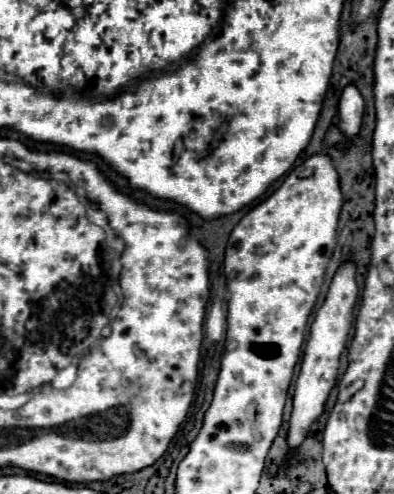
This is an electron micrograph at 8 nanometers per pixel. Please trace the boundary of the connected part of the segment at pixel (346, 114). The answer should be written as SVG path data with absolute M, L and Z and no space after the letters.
M353 83L347 85L339 99L339 129L345 135L353 137L359 133L363 109L365 109L365 101L363 101L359 89Z

